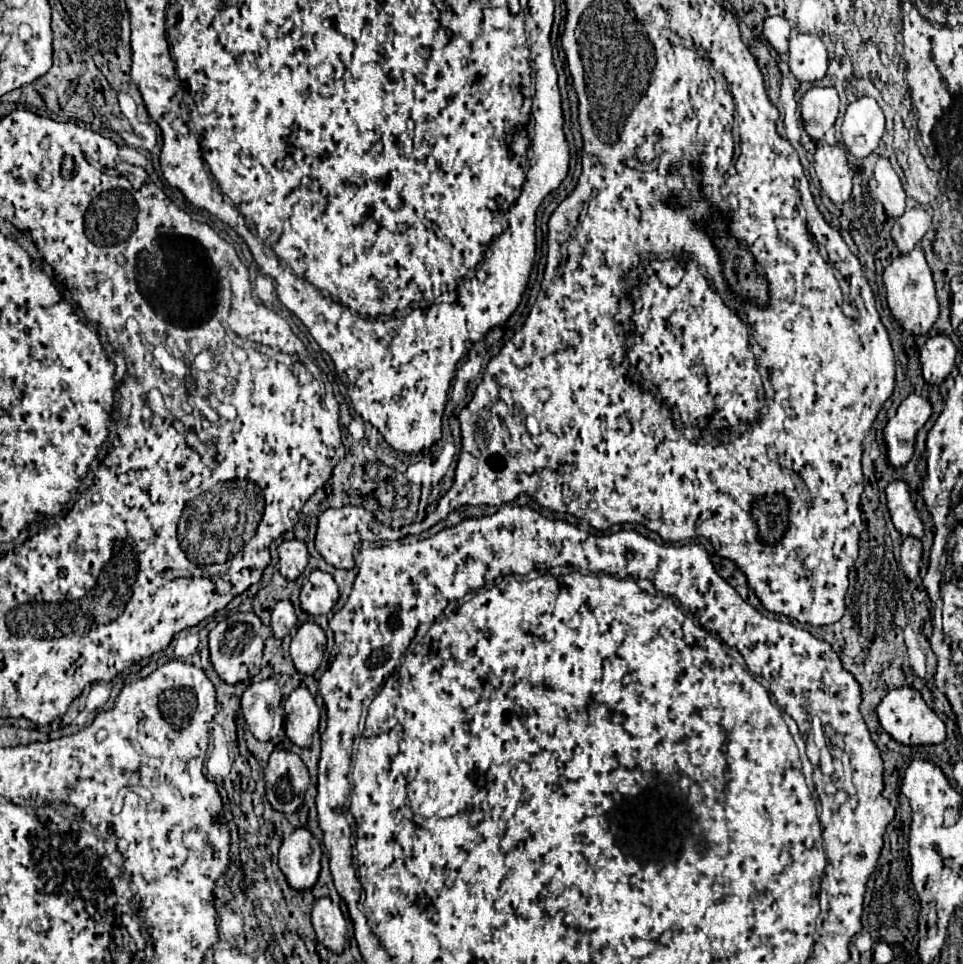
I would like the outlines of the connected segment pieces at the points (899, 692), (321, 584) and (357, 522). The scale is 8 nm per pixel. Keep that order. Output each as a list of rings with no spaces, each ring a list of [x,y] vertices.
[[[908,686],[890,690],[886,698],[876,708],[878,720],[882,728],[900,744],[906,746],[924,746],[924,744],[940,744],[946,738],[946,726],[944,722],[934,714],[934,710],[922,700],[920,692]]]
[[[314,570],[308,578],[308,584],[300,592],[302,610],[310,616],[326,614],[332,610],[336,600],[338,600],[338,586],[334,578],[326,572]]]
[[[344,506],[340,510],[324,510],[318,516],[318,528],[316,528],[316,550],[322,554],[322,558],[332,564],[334,568],[354,568],[354,556],[352,550],[362,540],[378,540],[380,534],[374,532],[374,514],[364,510],[362,506]]]

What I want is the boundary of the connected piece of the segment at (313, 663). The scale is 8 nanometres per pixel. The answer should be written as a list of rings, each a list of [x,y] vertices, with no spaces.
[[[314,622],[302,624],[290,644],[290,654],[296,670],[304,676],[312,676],[322,662],[324,648],[326,648],[326,636],[322,628]]]

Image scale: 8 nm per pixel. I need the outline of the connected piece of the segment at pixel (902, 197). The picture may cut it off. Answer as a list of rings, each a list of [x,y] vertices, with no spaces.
[[[888,158],[878,160],[874,168],[874,182],[876,182],[876,196],[882,202],[886,214],[892,218],[902,216],[906,208],[906,192]]]

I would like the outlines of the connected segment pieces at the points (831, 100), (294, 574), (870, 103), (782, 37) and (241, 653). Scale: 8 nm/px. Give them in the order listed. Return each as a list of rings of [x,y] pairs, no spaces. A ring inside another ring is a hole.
[[[824,86],[810,88],[800,102],[802,122],[808,136],[814,140],[822,140],[826,130],[834,126],[838,118],[838,108],[840,100],[834,88],[824,88]]]
[[[284,540],[278,546],[278,556],[280,556],[280,574],[286,580],[296,580],[306,564],[308,564],[308,550],[302,540]]]
[[[860,98],[852,102],[844,114],[842,138],[846,150],[856,158],[872,154],[884,134],[884,114],[874,98]]]
[[[770,16],[764,20],[764,36],[772,44],[772,48],[778,54],[788,52],[788,40],[790,40],[790,24],[782,16]]]
[[[238,612],[228,620],[222,620],[216,624],[216,628],[210,632],[210,662],[218,676],[228,684],[238,684],[244,680],[250,680],[260,672],[262,662],[262,648],[264,640],[260,636],[262,622],[254,612]]]

